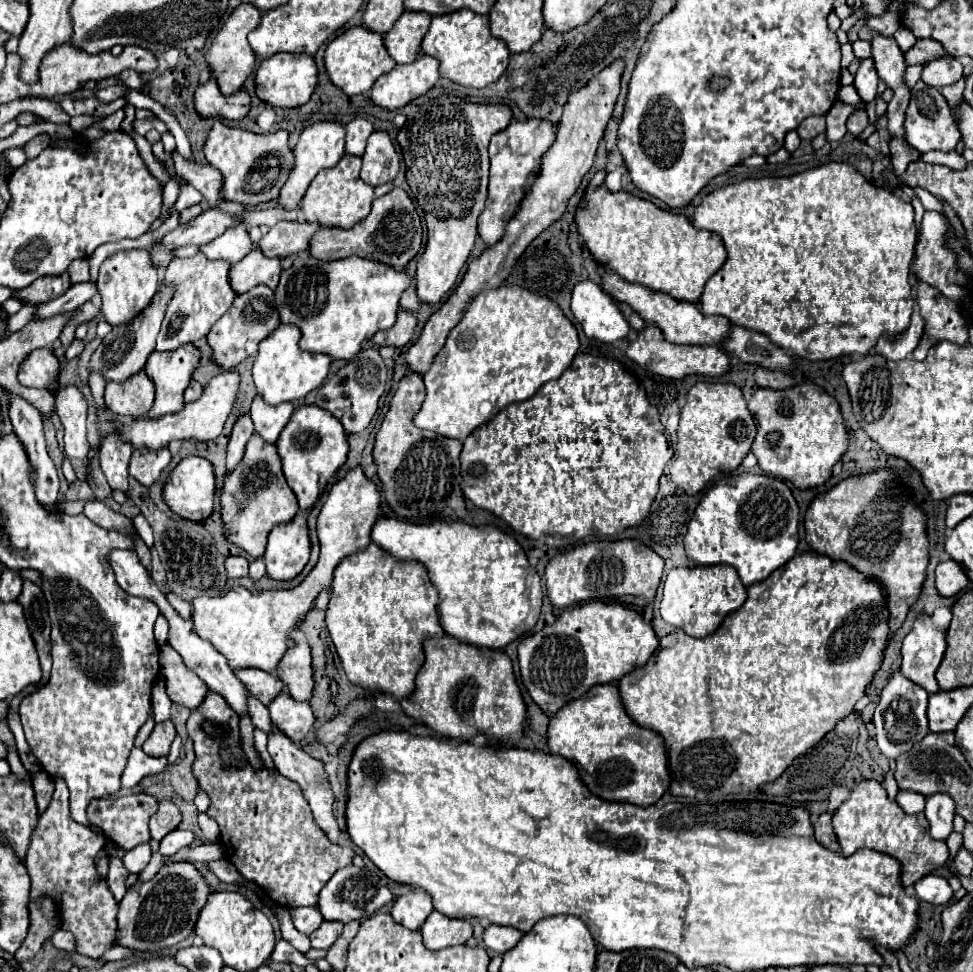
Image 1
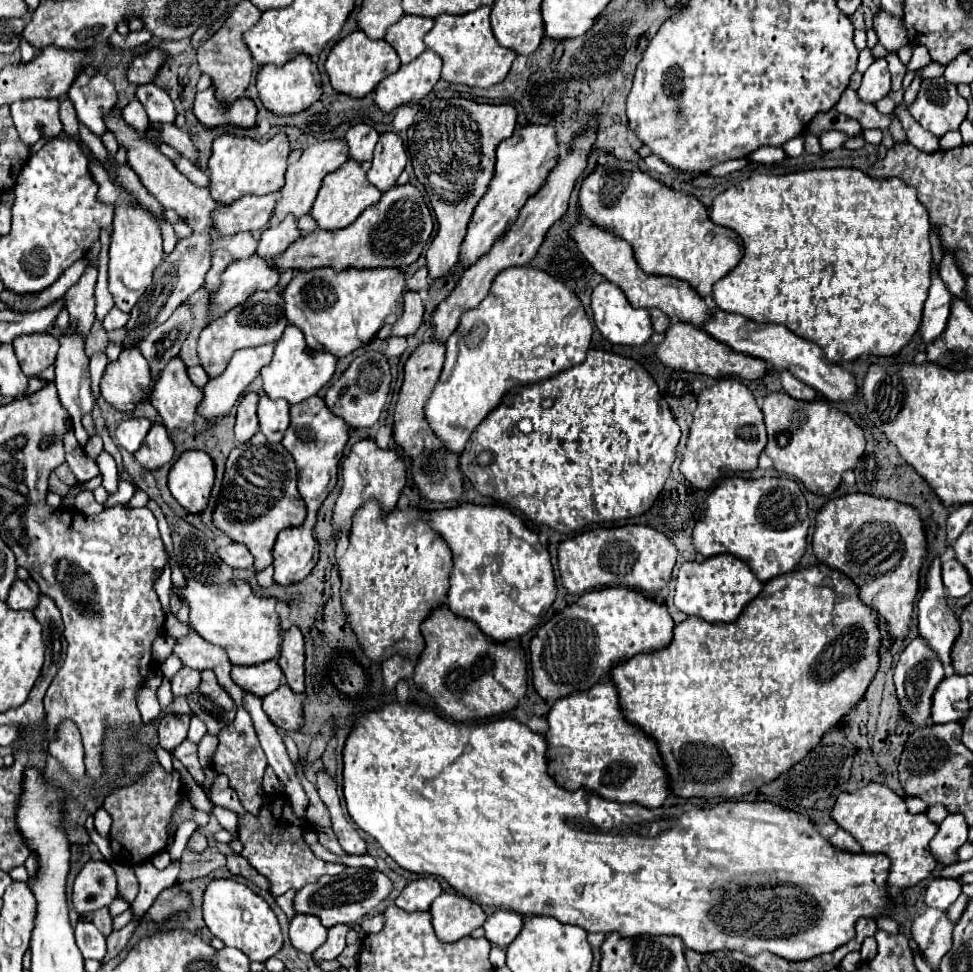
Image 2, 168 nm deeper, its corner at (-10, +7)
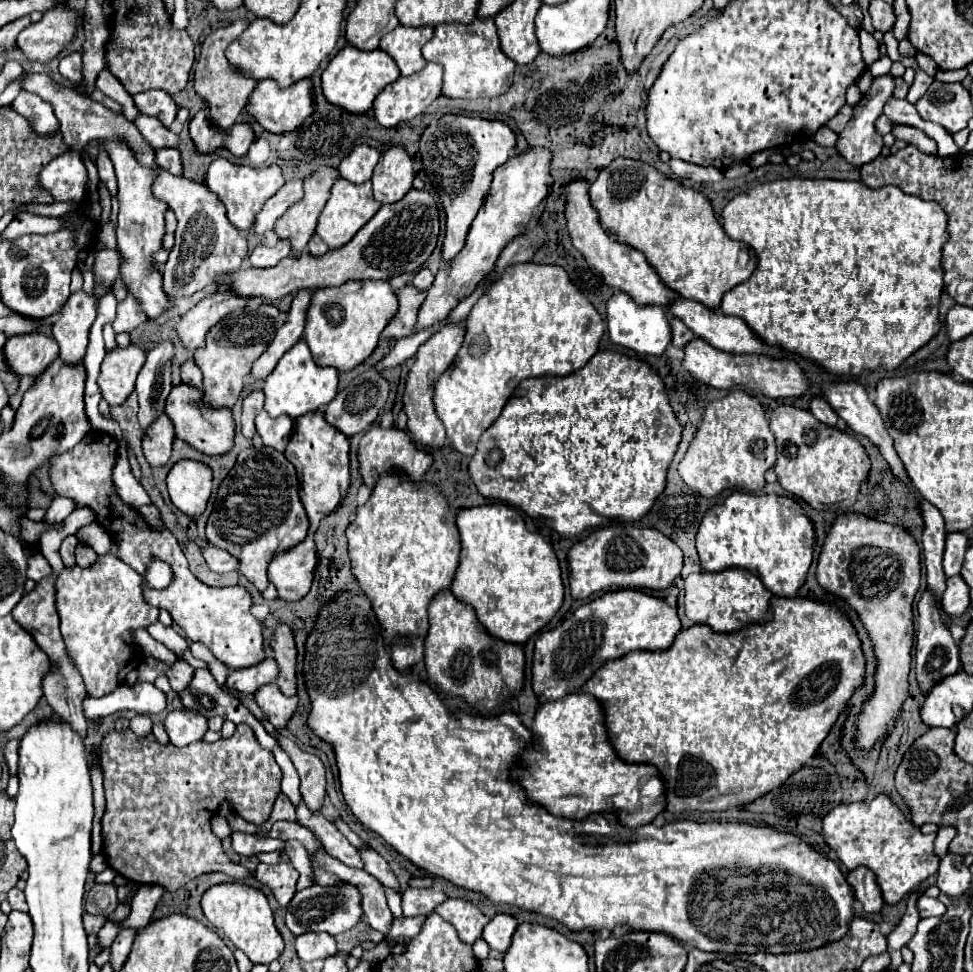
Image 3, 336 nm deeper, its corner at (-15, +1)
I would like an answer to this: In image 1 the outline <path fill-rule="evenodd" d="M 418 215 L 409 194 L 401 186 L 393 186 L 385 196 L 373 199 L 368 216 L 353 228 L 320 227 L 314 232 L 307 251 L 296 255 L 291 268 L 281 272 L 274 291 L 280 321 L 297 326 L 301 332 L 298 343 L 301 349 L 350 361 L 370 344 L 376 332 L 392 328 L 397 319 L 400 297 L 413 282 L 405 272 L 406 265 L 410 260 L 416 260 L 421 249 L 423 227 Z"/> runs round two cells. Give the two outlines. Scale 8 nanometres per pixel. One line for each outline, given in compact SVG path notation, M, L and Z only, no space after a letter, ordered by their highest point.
M393 186L391 192L373 199L371 211L353 228L320 227L310 239L307 253L315 260L332 261L360 256L365 260L381 262L396 270L403 270L410 260L416 260L422 242L422 224L420 216L414 209L414 203L409 194L400 186Z
M305 251L296 255L291 268L281 272L278 287L274 291L276 310L282 324L297 326L300 330L298 346L301 349L327 354L331 359L350 361L370 344L376 332L392 328L397 319L400 297L411 282L405 269L396 270L387 264L356 255L332 261L315 260Z

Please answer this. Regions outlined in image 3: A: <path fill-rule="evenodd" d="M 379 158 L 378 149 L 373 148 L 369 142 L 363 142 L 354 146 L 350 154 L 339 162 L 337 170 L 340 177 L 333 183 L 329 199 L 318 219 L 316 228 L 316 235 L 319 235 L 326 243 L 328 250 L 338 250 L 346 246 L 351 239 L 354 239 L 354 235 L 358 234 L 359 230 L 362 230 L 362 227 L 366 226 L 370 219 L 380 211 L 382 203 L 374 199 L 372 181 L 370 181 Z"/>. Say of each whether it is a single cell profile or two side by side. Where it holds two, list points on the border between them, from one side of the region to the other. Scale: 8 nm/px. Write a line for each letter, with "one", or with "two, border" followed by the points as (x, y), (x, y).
A: two, border (340, 177), (357, 184), (369, 180)

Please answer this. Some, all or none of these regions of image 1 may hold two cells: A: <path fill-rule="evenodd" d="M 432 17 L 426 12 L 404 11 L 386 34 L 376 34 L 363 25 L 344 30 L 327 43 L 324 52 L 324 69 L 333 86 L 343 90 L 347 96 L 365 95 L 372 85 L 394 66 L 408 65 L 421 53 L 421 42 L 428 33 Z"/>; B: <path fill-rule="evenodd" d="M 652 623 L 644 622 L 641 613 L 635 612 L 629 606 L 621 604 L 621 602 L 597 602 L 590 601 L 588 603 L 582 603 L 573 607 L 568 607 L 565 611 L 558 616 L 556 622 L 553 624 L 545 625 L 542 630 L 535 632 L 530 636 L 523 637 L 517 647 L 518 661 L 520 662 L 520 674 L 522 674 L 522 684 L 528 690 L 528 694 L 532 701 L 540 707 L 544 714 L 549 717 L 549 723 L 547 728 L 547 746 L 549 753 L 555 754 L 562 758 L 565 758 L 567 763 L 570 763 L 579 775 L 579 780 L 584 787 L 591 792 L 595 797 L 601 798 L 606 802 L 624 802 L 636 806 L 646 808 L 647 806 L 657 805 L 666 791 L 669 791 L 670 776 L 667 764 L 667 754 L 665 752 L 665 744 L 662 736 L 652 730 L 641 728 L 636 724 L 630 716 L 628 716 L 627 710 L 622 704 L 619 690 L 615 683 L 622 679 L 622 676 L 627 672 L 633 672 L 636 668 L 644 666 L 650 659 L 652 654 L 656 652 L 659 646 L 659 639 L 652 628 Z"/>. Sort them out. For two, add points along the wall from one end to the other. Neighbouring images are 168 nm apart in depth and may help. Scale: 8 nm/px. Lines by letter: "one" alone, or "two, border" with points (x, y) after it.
A: two, border (383, 35), (383, 46), (397, 64)
B: two, border (614, 684), (597, 683), (577, 699), (564, 704), (549, 717)

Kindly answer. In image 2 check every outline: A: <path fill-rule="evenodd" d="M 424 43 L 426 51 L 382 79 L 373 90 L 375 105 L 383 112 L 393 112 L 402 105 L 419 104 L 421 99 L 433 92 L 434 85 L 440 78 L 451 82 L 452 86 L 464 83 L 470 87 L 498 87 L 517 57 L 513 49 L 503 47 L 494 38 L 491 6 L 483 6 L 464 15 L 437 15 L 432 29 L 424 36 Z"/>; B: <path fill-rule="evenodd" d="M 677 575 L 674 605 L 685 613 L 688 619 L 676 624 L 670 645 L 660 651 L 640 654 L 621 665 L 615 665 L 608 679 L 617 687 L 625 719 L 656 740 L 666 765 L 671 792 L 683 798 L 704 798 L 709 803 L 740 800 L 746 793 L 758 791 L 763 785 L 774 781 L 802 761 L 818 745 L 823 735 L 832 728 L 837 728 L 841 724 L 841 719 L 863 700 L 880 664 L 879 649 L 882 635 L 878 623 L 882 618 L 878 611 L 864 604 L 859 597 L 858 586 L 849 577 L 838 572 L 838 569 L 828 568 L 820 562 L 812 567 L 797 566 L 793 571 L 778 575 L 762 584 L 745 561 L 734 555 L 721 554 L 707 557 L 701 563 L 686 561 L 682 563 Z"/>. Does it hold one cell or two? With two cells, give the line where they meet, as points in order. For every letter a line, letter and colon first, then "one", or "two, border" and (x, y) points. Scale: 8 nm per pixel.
A: two, border (427, 50), (432, 50), (441, 59), (441, 77)
B: two, border (763, 584), (761, 590), (732, 622), (707, 622), (695, 615), (688, 616)

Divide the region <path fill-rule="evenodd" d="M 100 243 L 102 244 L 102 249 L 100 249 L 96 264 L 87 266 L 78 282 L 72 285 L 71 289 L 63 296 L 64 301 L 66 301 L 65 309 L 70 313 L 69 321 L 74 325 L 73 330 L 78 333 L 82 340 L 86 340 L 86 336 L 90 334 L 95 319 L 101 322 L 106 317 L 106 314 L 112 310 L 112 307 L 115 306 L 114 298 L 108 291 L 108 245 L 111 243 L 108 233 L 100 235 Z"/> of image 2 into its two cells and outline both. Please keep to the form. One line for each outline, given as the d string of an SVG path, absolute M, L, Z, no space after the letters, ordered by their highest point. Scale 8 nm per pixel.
M108 233L100 235L100 243L102 244L102 249L100 249L100 255L98 255L95 264L97 268L97 281L94 289L94 297L95 319L101 322L106 317L106 314L112 310L112 307L115 306L115 303L110 291L108 291L108 245L111 243Z
M92 264L83 271L80 279L71 289L64 294L67 312L70 313L69 321L73 324L73 330L82 340L90 334L95 321L95 297L94 289L97 281L97 268Z

